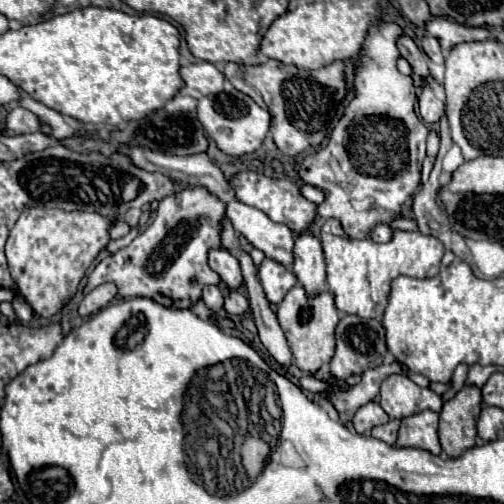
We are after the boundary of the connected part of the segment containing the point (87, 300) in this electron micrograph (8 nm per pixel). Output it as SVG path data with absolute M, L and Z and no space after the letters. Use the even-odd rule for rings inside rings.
M101 284L95 290L91 290L79 304L79 314L89 316L107 306L113 298L117 296L117 286L115 284Z

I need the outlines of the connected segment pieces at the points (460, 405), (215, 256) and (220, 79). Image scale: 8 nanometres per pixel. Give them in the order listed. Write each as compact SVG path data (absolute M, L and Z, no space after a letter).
M465 386L443 404L439 418L441 448L449 458L461 456L475 446L477 418L481 412L481 390L477 386Z
M211 250L209 252L209 266L221 276L221 280L229 286L229 288L243 288L243 274L241 274L241 266L239 260L227 252L227 250Z
M197 62L181 68L181 76L185 80L185 88L181 94L203 98L207 94L219 94L223 90L225 76L223 72L211 62Z

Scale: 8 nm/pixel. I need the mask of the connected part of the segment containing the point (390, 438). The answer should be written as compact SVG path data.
M389 420L387 424L373 428L373 438L393 446L395 440L397 440L397 430L399 430L399 420Z

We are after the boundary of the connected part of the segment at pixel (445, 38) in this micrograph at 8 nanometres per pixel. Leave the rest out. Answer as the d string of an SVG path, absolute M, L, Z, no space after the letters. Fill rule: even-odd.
M447 18L429 20L425 24L425 32L435 36L443 50L449 50L449 48L453 48L455 44L461 44L461 42L473 42L473 40L491 38L487 28L471 28L471 26L463 26L459 22L451 22Z

